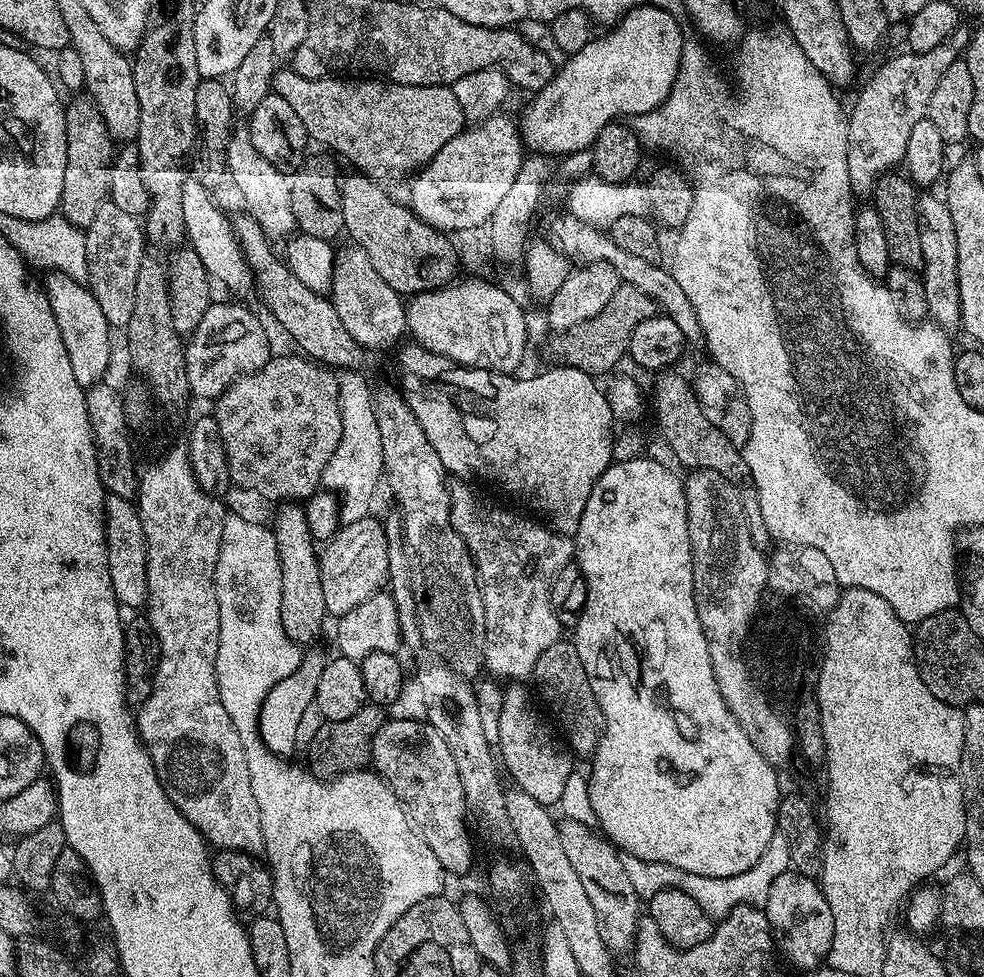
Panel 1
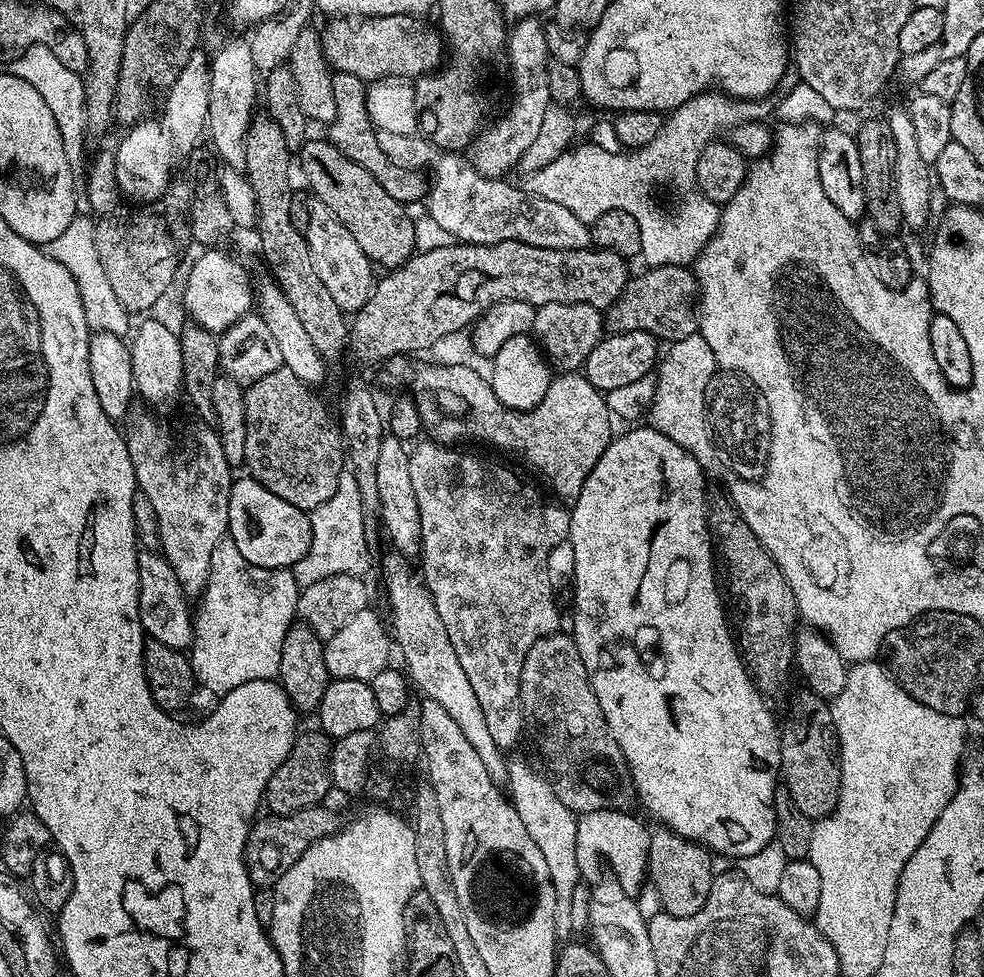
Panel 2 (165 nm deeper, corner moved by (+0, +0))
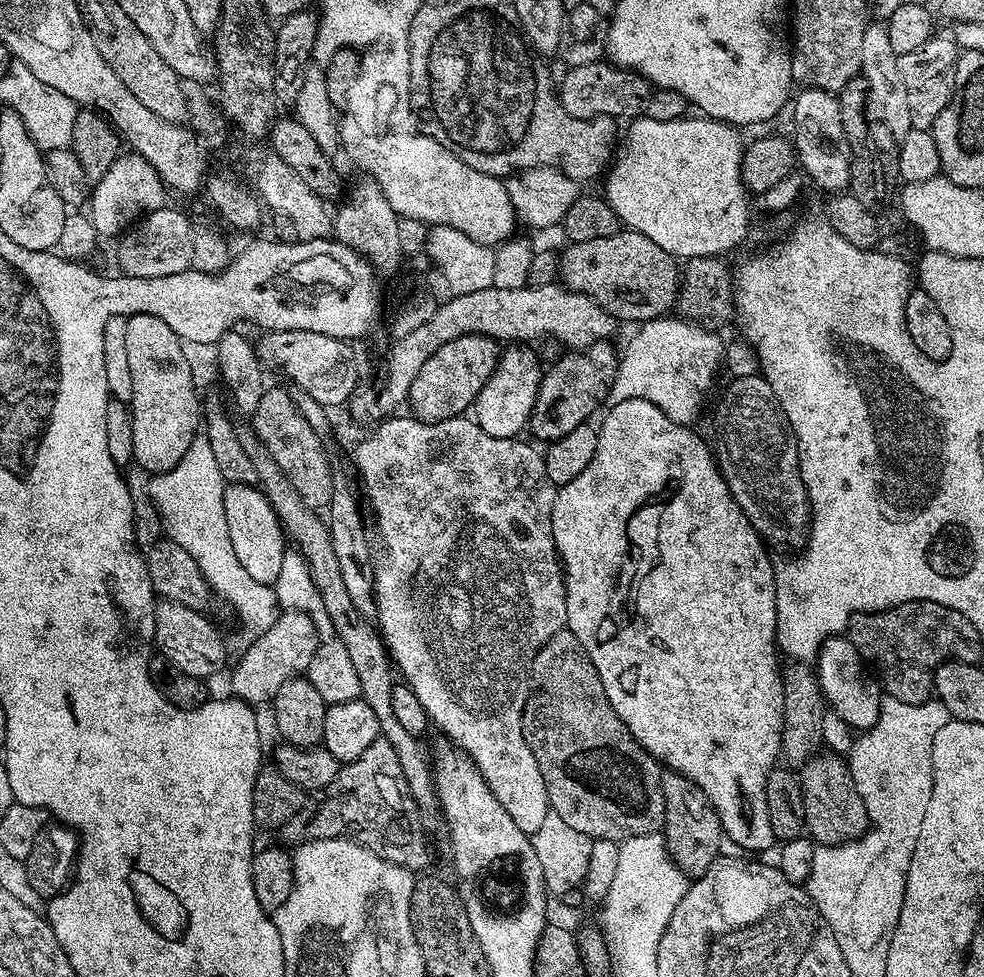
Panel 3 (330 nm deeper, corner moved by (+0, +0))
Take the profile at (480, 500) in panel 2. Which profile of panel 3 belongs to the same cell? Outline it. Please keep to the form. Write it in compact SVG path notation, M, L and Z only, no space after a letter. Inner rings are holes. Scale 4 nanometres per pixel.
M392 414L381 419L376 428L356 448L356 468L364 483L364 496L376 515L376 528L384 543L384 557L379 557L375 565L375 585L378 631L384 641L388 655L402 675L403 683L418 694L418 702L426 706L426 714L433 725L445 732L447 739L461 749L481 772L486 786L514 820L515 825L527 834L533 834L542 826L548 812L548 791L542 782L542 770L534 762L530 746L522 734L522 714L528 697L528 673L532 671L532 660L538 650L554 634L563 630L566 618L566 590L564 589L564 569L556 554L552 533L552 511L558 486L546 474L546 466L541 449L531 448L524 438L496 438L486 434L467 415L446 418L442 422L427 424L411 414Z

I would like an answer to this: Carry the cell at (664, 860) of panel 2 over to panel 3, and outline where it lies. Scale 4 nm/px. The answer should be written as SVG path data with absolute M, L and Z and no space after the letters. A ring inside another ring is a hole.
M664 768L660 777L662 798L666 806L662 829L664 845L672 855L673 862L684 871L685 876L695 878L706 874L706 870L712 868L722 852L720 840L722 841L724 836L724 827L720 824L718 814L706 794L702 794L698 785L690 782L690 778L686 778L681 772Z

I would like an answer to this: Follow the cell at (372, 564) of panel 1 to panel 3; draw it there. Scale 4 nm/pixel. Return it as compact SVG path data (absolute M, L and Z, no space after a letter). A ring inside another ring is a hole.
M281 611L274 626L259 633L256 640L240 656L236 669L232 672L231 695L238 700L245 700L253 706L271 705L272 697L282 690L287 680L295 680L307 673L310 658L314 658L316 648L322 640L316 633L315 623L302 612Z

